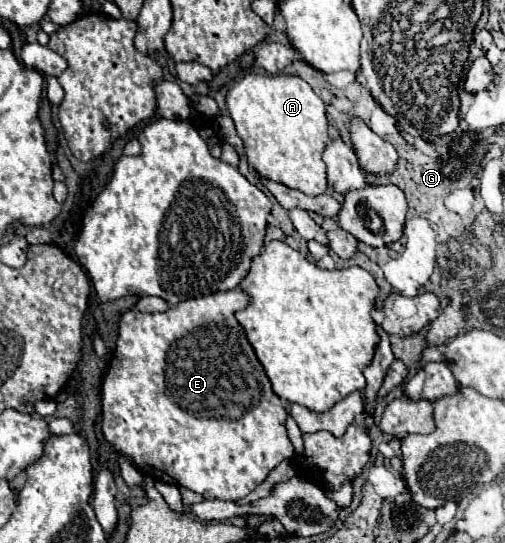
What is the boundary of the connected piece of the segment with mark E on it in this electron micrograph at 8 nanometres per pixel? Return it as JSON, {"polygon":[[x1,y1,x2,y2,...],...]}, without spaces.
{"polygon":[[236,288,236,290,228,290,228,292,216,292,210,296,202,296,202,298,184,300,178,306,174,306,166,312,160,312,160,314,142,314,136,308,122,314,116,352,108,364,108,372,102,382,102,416,104,416,102,430,104,430,104,438,114,446,114,450,124,454,126,458,130,458,144,476,148,476,156,482,168,482,168,484,176,484,180,488,188,488,192,492,202,494,206,500,242,500,258,484,262,484,268,478,272,468,276,468,282,460,286,460,294,454,292,442,284,428,288,412,286,412,282,400,272,392,270,380,268,380,262,364,258,362,252,346,248,344,242,326,234,318,234,314,238,310,246,308,248,302,250,302,250,298,240,288]]}

